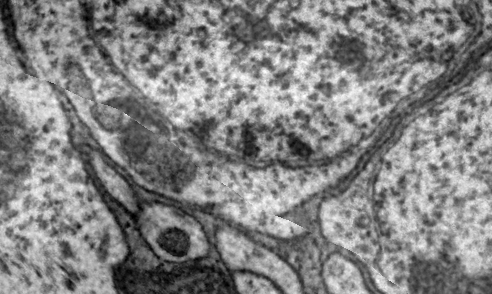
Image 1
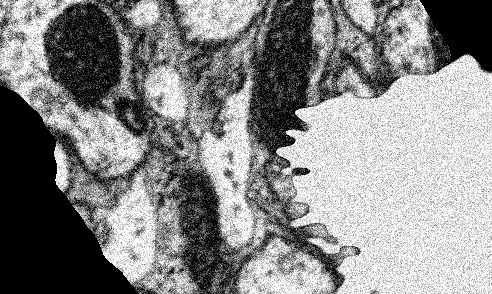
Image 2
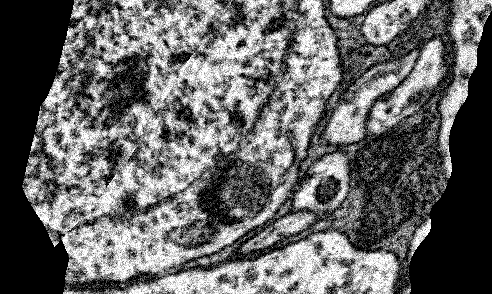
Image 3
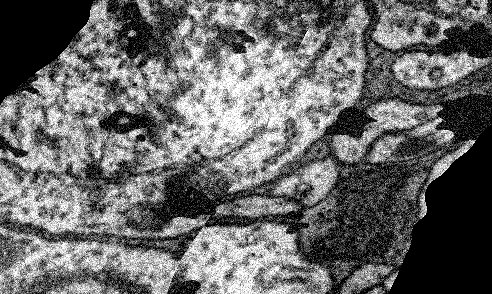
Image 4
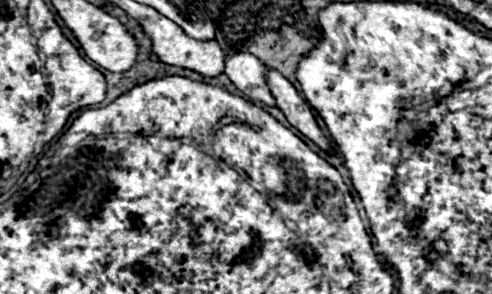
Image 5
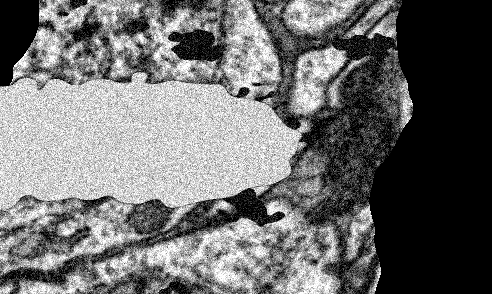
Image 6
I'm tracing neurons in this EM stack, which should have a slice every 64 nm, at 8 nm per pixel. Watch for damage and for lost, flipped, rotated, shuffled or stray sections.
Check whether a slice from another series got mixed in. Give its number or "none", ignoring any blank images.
2

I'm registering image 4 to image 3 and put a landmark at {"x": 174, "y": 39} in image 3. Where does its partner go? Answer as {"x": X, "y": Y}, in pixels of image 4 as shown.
{"x": 219, "y": 11}

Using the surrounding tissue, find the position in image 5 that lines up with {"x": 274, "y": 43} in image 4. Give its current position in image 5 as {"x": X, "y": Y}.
{"x": 118, "y": 183}

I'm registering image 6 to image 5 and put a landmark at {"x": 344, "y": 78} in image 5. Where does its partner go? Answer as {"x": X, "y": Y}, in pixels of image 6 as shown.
{"x": 265, "y": 248}

